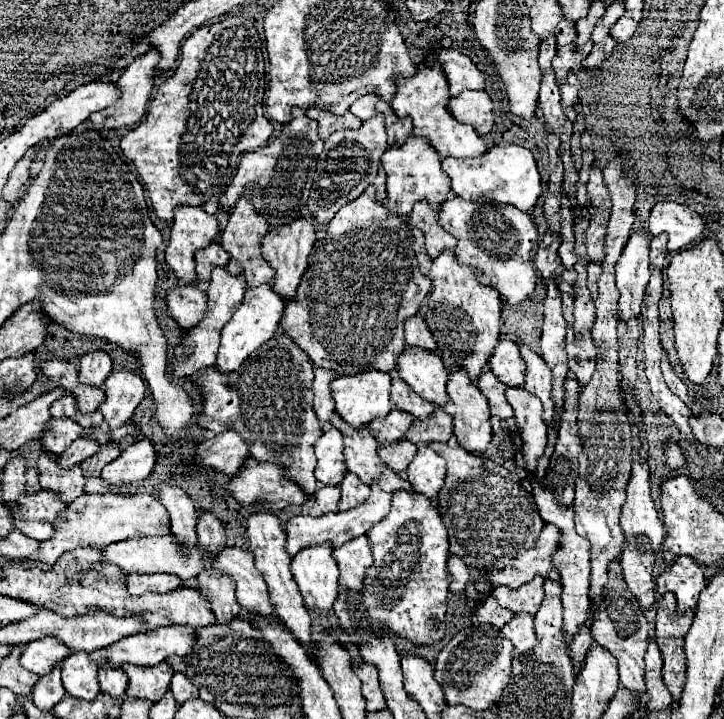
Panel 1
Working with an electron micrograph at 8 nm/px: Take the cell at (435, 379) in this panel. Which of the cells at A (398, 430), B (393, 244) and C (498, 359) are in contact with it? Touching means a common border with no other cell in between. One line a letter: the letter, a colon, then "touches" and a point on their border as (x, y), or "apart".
A: apart
B: touches (398, 357)
C: apart

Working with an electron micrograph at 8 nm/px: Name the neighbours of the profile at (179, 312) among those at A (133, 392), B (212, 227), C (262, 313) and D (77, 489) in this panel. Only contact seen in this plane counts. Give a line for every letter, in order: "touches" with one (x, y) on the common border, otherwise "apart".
A: apart
B: touches (190, 283)
C: apart
D: apart

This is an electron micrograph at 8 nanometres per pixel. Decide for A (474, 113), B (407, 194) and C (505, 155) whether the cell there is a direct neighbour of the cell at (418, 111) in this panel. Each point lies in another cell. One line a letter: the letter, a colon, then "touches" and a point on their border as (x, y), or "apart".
A: touches (462, 123)
B: touches (428, 144)
C: touches (467, 157)

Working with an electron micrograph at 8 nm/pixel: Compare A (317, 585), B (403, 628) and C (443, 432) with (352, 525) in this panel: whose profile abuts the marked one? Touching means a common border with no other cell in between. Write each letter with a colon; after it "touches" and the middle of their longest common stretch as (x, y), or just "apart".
A: touches (314, 546)
B: touches (381, 518)
C: apart

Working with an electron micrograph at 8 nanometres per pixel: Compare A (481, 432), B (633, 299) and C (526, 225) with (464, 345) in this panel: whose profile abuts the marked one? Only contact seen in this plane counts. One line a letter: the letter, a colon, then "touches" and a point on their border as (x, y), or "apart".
A: touches (467, 373)
B: apart
C: touches (477, 277)

